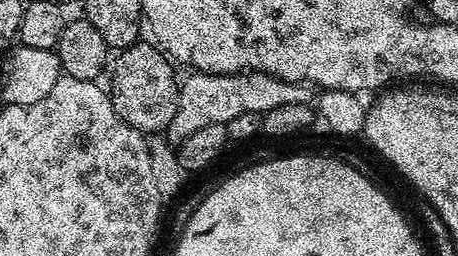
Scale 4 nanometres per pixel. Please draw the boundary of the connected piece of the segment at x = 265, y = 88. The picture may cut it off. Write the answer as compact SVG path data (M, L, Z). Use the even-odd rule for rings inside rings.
M192 71L191 76L183 76L177 98L177 114L173 114L173 122L165 130L165 136L172 145L178 146L191 134L202 130L205 126L217 123L228 124L241 114L264 113L273 110L273 106L308 103L308 85L290 84L276 76L264 72L234 72L233 74L209 74Z

